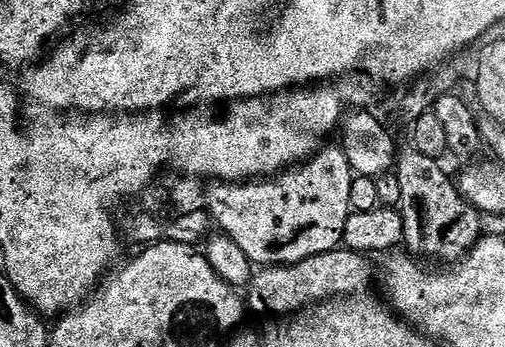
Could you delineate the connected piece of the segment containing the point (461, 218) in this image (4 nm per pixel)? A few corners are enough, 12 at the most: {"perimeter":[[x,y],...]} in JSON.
{"perimeter":[[396,158],[405,249],[462,261],[484,218],[439,159]]}

